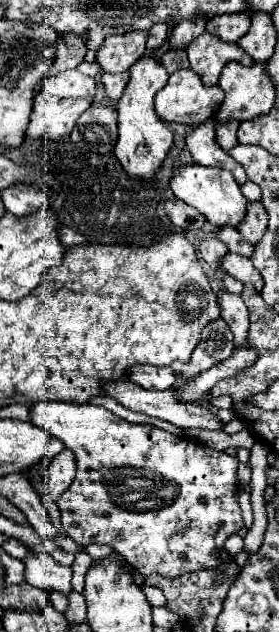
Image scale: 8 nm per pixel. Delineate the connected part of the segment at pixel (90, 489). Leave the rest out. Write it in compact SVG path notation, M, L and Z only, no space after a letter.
M36 401L30 405L30 423L50 431L50 435L58 437L68 449L74 451L74 455L78 457L78 471L76 477L70 485L70 489L66 493L62 493L56 499L56 505L60 509L60 521L62 527L66 529L68 537L72 537L78 545L90 545L90 543L102 543L102 545L110 545L114 551L118 551L120 555L126 557L126 561L140 571L142 575L150 575L150 573L160 573L164 577L180 577L182 573L190 573L190 571L198 571L198 569L210 569L210 567L218 567L218 549L224 545L224 541L232 535L238 533L244 527L242 521L242 511L238 505L238 457L228 455L224 451L214 451L208 449L204 445L198 445L182 435L172 435L168 431L158 429L156 425L136 425L136 423L128 423L124 419L120 419L118 415L114 415L112 411L98 407L98 405L90 405L90 403L64 403L64 401Z

